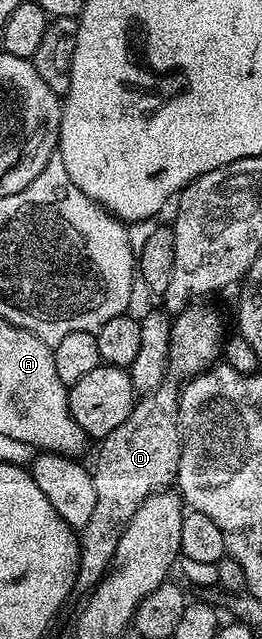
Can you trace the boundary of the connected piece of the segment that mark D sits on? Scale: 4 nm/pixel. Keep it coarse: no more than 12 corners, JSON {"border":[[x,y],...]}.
{"border":[[178,383],[138,397],[91,462],[78,591],[109,570],[139,504],[174,485]]}

